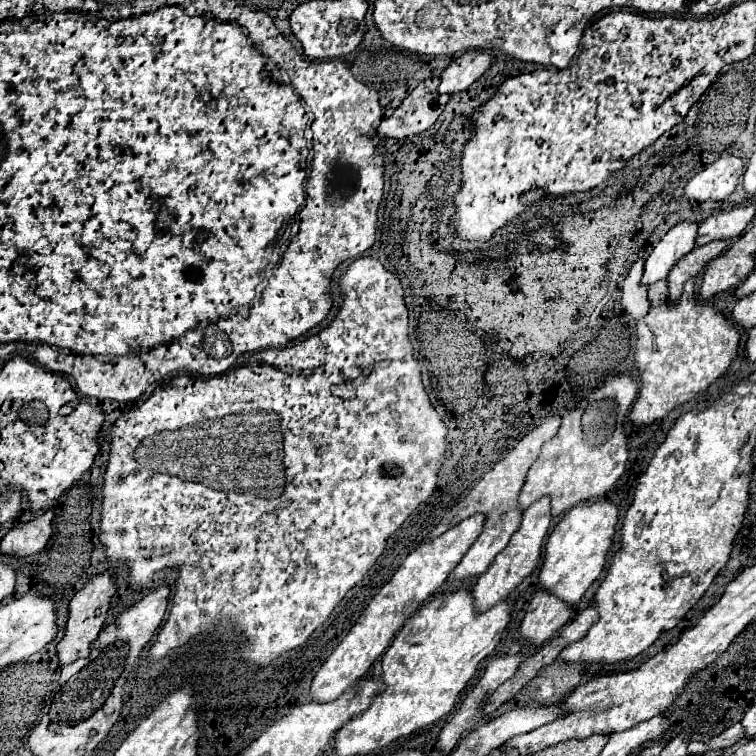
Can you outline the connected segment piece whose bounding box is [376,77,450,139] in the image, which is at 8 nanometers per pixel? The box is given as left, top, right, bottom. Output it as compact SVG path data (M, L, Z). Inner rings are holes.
M430 77L416 89L412 89L412 93L400 103L400 107L390 117L382 119L376 129L378 137L404 139L408 135L426 131L438 119L446 101L450 99L450 95L438 95L438 83L438 77Z

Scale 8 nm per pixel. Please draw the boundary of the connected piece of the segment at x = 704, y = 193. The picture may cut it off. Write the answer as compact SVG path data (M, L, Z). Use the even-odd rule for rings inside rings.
M724 155L710 167L696 173L684 187L684 195L690 201L724 201L736 189L740 175L744 173L744 161L734 155Z

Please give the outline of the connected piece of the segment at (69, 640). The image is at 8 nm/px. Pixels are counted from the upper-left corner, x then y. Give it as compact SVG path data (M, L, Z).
M108 573L104 575L96 575L94 579L90 579L90 583L86 587L82 587L70 601L68 605L68 621L66 621L66 631L64 631L64 637L62 641L56 645L56 651L58 651L58 661L60 665L70 665L72 661L80 659L80 657L86 657L90 653L90 643L96 641L102 625L104 625L104 619L106 619L106 611L110 607L110 599L114 595L116 587L114 587L114 581Z

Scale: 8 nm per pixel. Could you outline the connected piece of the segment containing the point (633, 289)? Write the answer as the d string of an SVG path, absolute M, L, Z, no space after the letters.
M638 259L624 285L622 285L622 309L634 319L640 321L646 313L648 313L648 295L646 295L646 287L640 285L640 277L642 277L642 269L644 269L644 259Z

